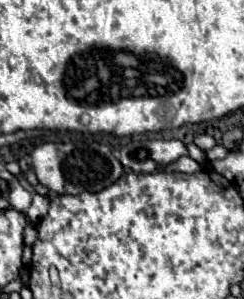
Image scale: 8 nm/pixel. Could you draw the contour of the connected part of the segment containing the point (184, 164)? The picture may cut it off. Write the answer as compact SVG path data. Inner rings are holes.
M183 157L183 159L179 159L179 163L161 167L161 171L181 171L181 173L197 173L199 169L201 169L201 165L197 161L193 161L191 157Z

